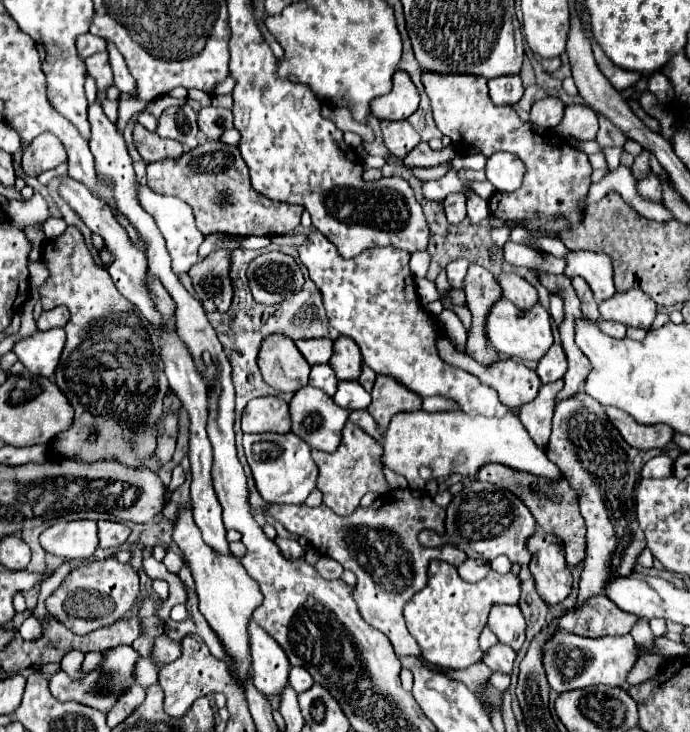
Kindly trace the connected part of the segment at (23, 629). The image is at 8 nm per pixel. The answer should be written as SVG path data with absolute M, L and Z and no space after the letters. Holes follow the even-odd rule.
M32 615L25 619L19 629L19 633L24 640L35 640L41 636L41 625ZM37 634L39 635L35 637Z

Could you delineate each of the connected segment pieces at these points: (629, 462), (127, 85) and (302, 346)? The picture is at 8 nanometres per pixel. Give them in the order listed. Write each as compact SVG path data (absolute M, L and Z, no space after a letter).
M578 392L574 394L574 398L566 398L566 402L560 402L556 406L554 426L546 454L562 470L568 484L580 494L578 500L580 500L580 512L586 520L586 542L588 542L584 570L580 578L580 596L578 596L578 604L582 604L588 596L602 594L604 584L612 576L628 576L636 564L638 554L646 548L646 538L638 526L638 516L634 510L634 490L636 484L640 482L640 470L644 462L640 450L628 446L628 442L606 418L604 408L586 392Z
M108 42L108 54L110 54L110 66L112 66L112 70L114 70L114 86L116 86L122 94L126 94L126 96L134 94L134 78L132 78L132 74L128 72L128 66L126 66L122 54L120 54L120 52L116 50L116 46L110 44L110 42Z
M320 338L320 340L298 340L296 342L298 350L302 356L308 360L310 366L316 364L326 364L332 356L332 340L330 338Z

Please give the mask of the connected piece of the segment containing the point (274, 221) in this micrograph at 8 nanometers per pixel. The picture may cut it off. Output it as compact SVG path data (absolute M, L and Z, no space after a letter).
M208 140L178 160L160 160L148 164L148 186L166 196L176 196L188 202L194 210L196 226L202 234L232 234L232 236L274 236L294 232L300 224L302 206L274 202L258 194L246 170L246 162L236 146Z

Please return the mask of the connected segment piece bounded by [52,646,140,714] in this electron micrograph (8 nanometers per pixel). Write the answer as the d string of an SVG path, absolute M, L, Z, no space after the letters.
M116 646L116 648L102 652L102 656L104 656L104 660L102 660L100 668L88 672L80 680L72 680L64 670L58 670L52 676L52 696L58 700L74 700L74 702L92 706L104 714L110 712L114 708L114 702L118 702L118 694L122 694L122 690L126 690L126 686L132 686L136 682L134 668L140 660L140 654L132 646Z

